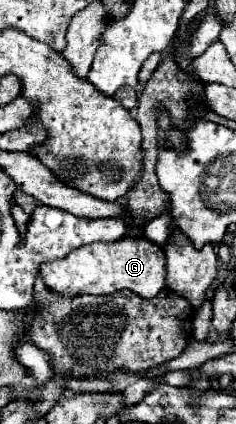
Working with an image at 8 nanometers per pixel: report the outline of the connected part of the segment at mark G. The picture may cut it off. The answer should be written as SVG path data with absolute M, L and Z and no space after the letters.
M124 237L114 243L90 243L84 245L72 255L64 259L56 259L42 267L42 277L46 287L52 291L74 297L78 293L92 293L92 295L110 295L120 289L130 289L144 299L152 299L158 295L164 283L164 249L146 237Z

